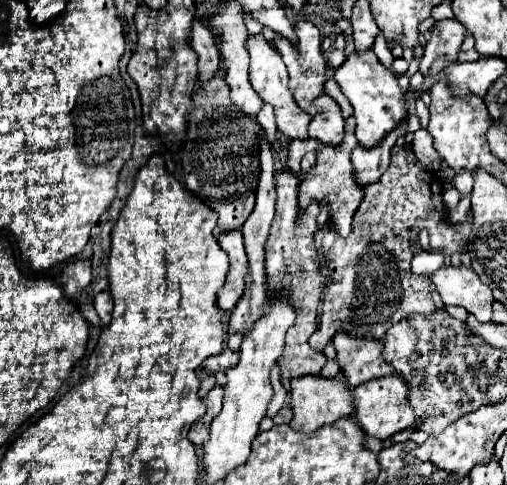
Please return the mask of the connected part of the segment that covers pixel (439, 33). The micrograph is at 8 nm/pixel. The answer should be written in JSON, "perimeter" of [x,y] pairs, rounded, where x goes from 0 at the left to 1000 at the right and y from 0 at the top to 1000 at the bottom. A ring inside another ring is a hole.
{"perimeter":[[[876,39],[856,47],[856,56],[848,60],[848,85],[836,97],[836,118],[828,126],[828,151],[840,155],[852,126],[868,113],[884,113],[892,118],[892,126],[903,126],[903,105],[919,68],[923,64],[911,60],[899,39]]]}

